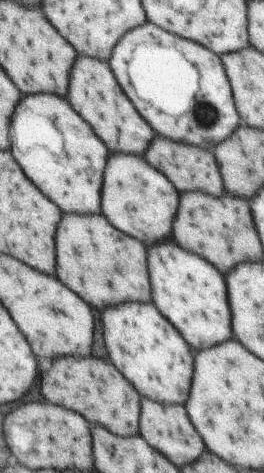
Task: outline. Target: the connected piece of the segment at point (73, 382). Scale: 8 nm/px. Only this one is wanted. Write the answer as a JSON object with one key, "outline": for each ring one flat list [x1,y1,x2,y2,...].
{"outline":[[58,357,56,363,50,365,48,373,42,375,40,391,52,403,60,403,62,407,72,407,72,411,80,411,88,415,92,423,108,425,116,435,140,434,139,421,142,417,142,399,134,385,106,359,96,357]]}

